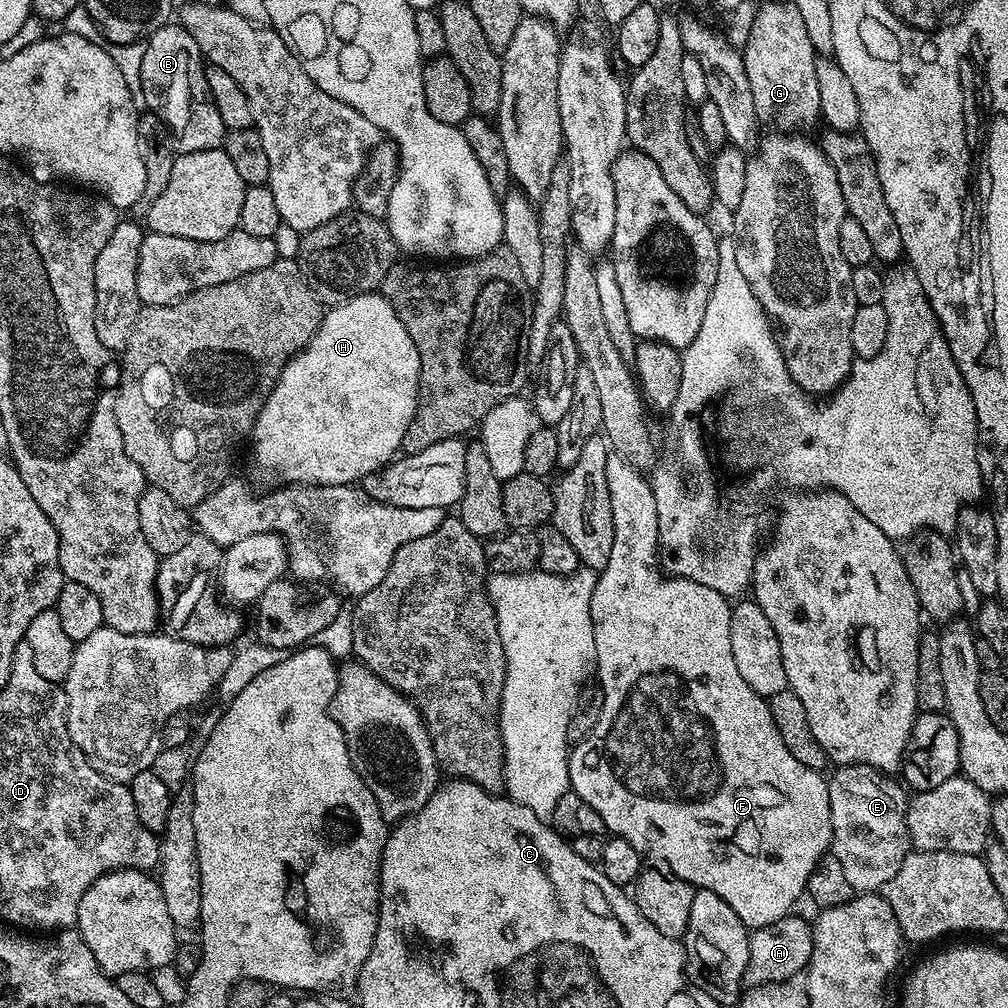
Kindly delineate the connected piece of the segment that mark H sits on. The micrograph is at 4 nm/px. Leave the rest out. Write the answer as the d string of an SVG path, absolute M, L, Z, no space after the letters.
M369 294L329 308L311 342L282 370L252 427L250 445L257 466L273 472L285 485L355 485L388 467L404 447L404 435L420 399L418 350L390 302L383 295Z

